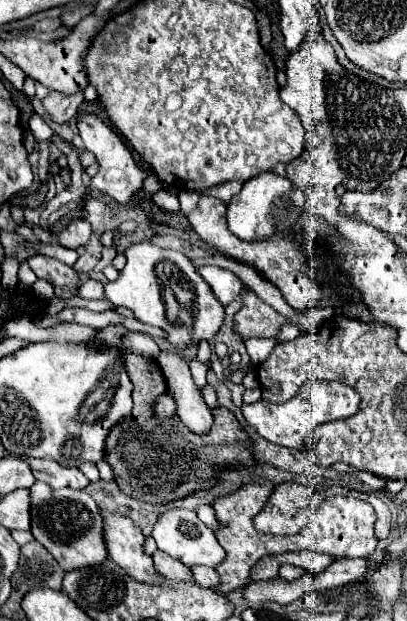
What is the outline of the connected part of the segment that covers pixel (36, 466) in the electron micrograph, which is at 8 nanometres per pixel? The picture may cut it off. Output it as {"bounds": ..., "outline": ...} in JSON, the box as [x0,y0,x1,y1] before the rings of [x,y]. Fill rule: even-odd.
{"bounds":[21,456,89,490],"outline":[[[21,456],[31,466],[31,472],[35,480],[47,482],[53,488],[75,488],[75,490],[85,490],[89,486],[87,476],[79,468],[67,468],[61,466],[59,462],[51,458],[31,458],[31,456]]]}

